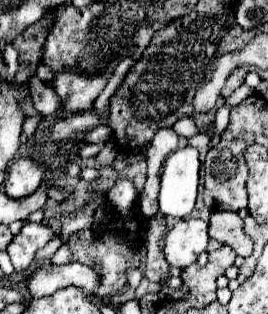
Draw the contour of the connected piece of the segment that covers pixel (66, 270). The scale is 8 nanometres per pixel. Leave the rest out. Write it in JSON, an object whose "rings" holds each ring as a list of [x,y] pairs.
{"rings":[[[70,262],[64,266],[48,264],[42,268],[36,268],[26,278],[26,288],[32,298],[42,298],[66,286],[78,286],[92,292],[98,288],[98,280],[100,278],[96,276],[96,272],[84,264],[76,264],[76,262]]]}

